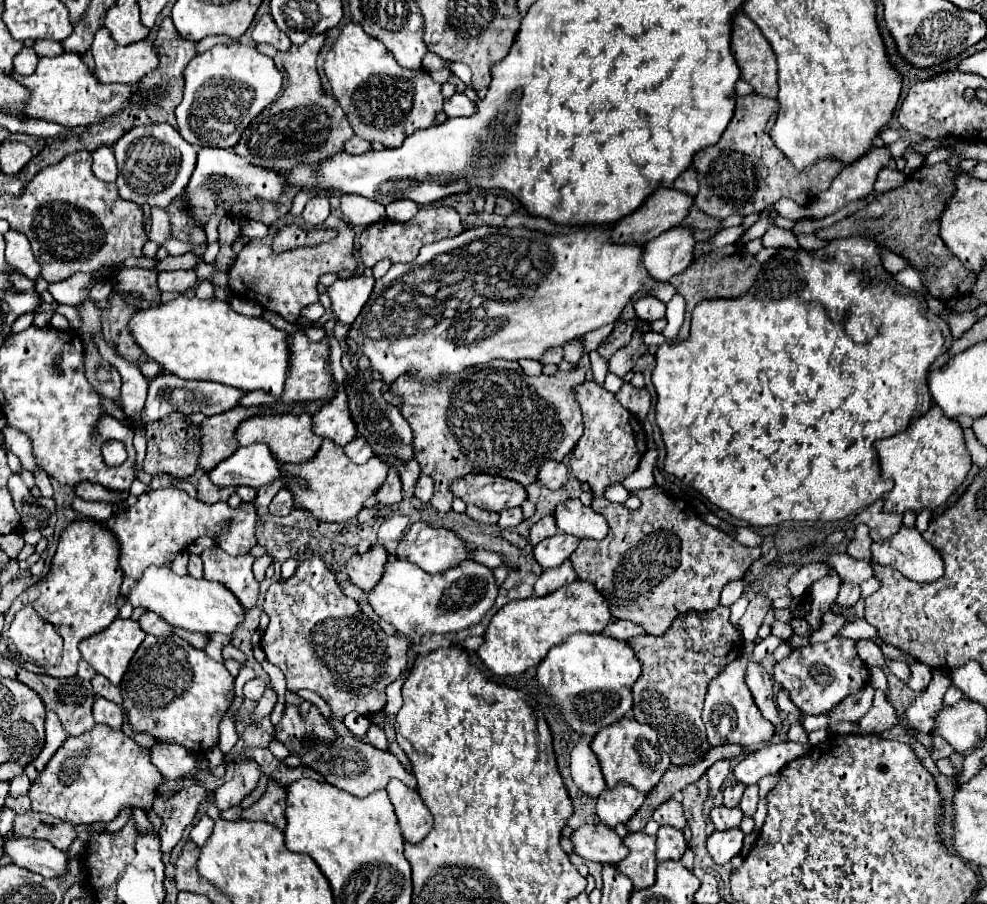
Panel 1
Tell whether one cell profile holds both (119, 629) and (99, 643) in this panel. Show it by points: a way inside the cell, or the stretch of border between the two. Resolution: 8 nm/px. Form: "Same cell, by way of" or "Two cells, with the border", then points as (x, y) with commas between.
Same cell, by way of (108, 636)

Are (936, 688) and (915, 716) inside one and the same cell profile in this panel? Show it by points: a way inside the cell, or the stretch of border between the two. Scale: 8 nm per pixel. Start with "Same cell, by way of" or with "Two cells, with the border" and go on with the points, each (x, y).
Same cell, by way of (926, 711)

